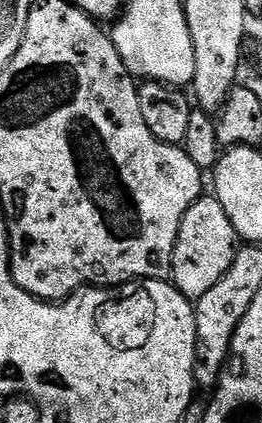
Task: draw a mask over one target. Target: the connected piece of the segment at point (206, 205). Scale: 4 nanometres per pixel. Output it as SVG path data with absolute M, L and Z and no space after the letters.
M214 196L199 197L189 212L185 212L185 220L181 220L171 261L171 278L175 289L192 300L205 296L205 292L209 292L209 288L213 288L213 284L217 284L217 280L229 272L236 249L235 229L233 224L229 224L229 216L225 216L225 208L221 208L219 199Z

